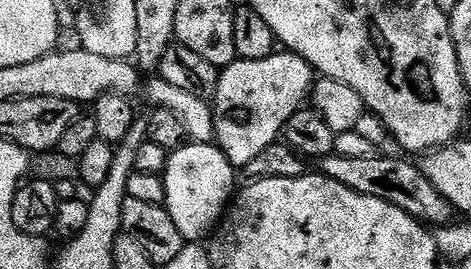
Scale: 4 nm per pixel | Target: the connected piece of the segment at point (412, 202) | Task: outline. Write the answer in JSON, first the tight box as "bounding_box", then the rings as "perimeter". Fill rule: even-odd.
{"bounding_box":[318,154,455,226],"perimeter":[[[332,154],[322,157],[318,164],[318,171],[331,180],[340,181],[342,185],[366,196],[381,198],[428,225],[446,226],[454,221],[455,211],[452,204],[425,178],[422,169],[416,163],[413,165],[403,160],[381,158],[376,155],[345,158]]]}

